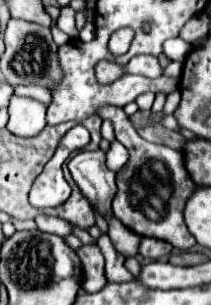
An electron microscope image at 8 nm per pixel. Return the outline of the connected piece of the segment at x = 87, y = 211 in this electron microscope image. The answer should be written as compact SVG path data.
M69 159L64 163L64 177L72 188L71 197L57 209L53 209L53 215L61 215L61 217L69 217L65 221L77 225L79 229L89 229L95 225L95 213L89 207L89 202L83 195L73 178L69 169L66 167Z

